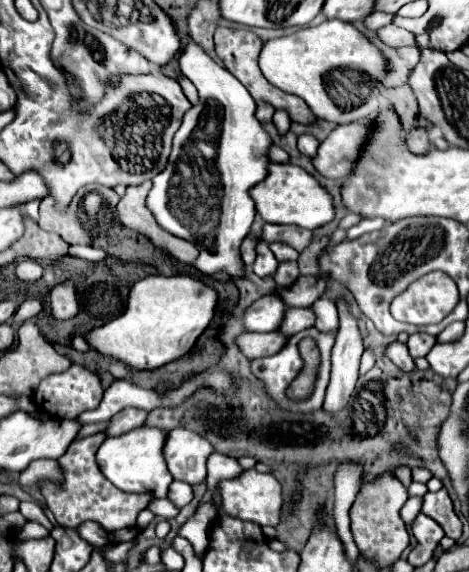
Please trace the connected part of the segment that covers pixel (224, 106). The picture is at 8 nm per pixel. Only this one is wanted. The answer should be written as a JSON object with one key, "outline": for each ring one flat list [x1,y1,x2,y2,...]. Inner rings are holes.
{"outline":[[189,42,183,48,179,56,179,66,181,72,199,90,199,104,187,110,187,114,183,116,183,124,173,138,173,152,169,156,169,162,165,170,159,172,153,180,153,188,147,196,147,208,163,230,197,244,201,256,191,264,193,268,197,268,203,274,227,270,231,278,239,278,243,276,245,268,239,258,239,244,247,236,255,218,255,202,251,200,247,190,255,182,261,182,261,178,265,178,267,174,267,148,271,146,271,140,267,132,261,128,259,120,255,118,257,104,247,92,247,88,243,88,241,82,227,68,213,62,195,42],[189,164,193,164,199,170,199,174,193,174]]}

